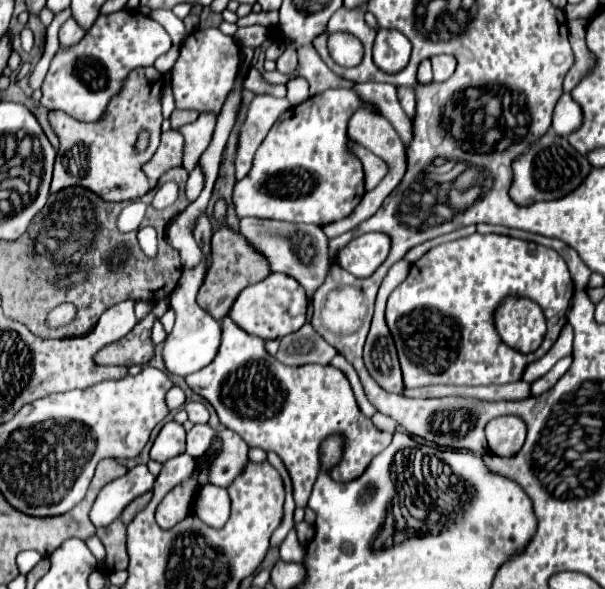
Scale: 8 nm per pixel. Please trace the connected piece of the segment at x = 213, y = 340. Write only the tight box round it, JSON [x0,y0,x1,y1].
[164,260,222,376]

